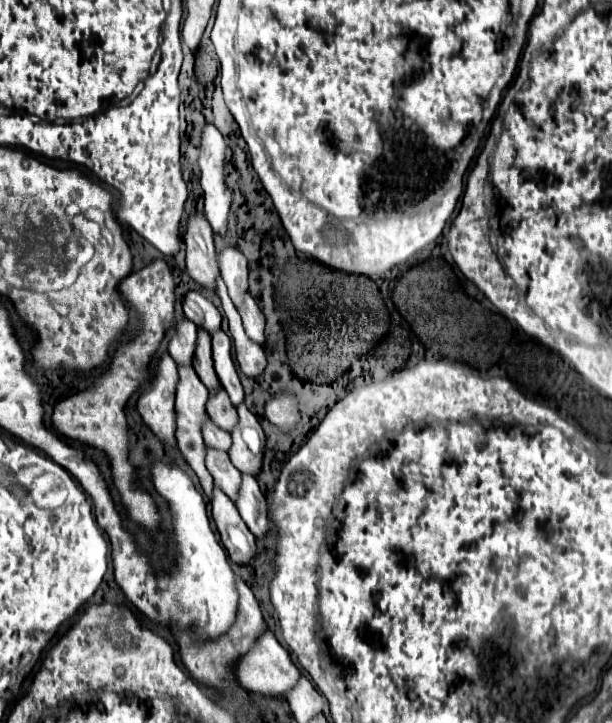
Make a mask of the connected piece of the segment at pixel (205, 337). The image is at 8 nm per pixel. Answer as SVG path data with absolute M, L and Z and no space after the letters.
M197 329L197 349L193 355L193 367L199 375L199 379L207 385L209 391L217 389L219 379L215 375L213 369L213 359L211 359L211 335L209 333L201 333L201 329Z

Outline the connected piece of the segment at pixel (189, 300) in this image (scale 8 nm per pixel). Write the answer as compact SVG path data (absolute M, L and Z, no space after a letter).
M197 289L187 291L181 305L183 305L185 317L191 319L197 327L203 327L209 333L213 333L215 329L221 327L221 313L211 303L211 299L207 299L201 291L197 291Z

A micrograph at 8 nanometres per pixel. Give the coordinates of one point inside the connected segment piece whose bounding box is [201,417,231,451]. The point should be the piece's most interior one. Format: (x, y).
(214, 437)

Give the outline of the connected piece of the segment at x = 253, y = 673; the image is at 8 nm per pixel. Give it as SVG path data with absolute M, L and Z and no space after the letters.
M265 627L261 631L261 635L253 641L253 647L243 653L235 665L233 665L233 673L237 677L237 681L249 689L249 691L255 691L255 693L261 693L261 695L273 695L273 697L285 697L285 693L297 685L299 681L299 669L297 665L291 661L289 653L285 647L279 645L279 641L275 639L275 635Z

